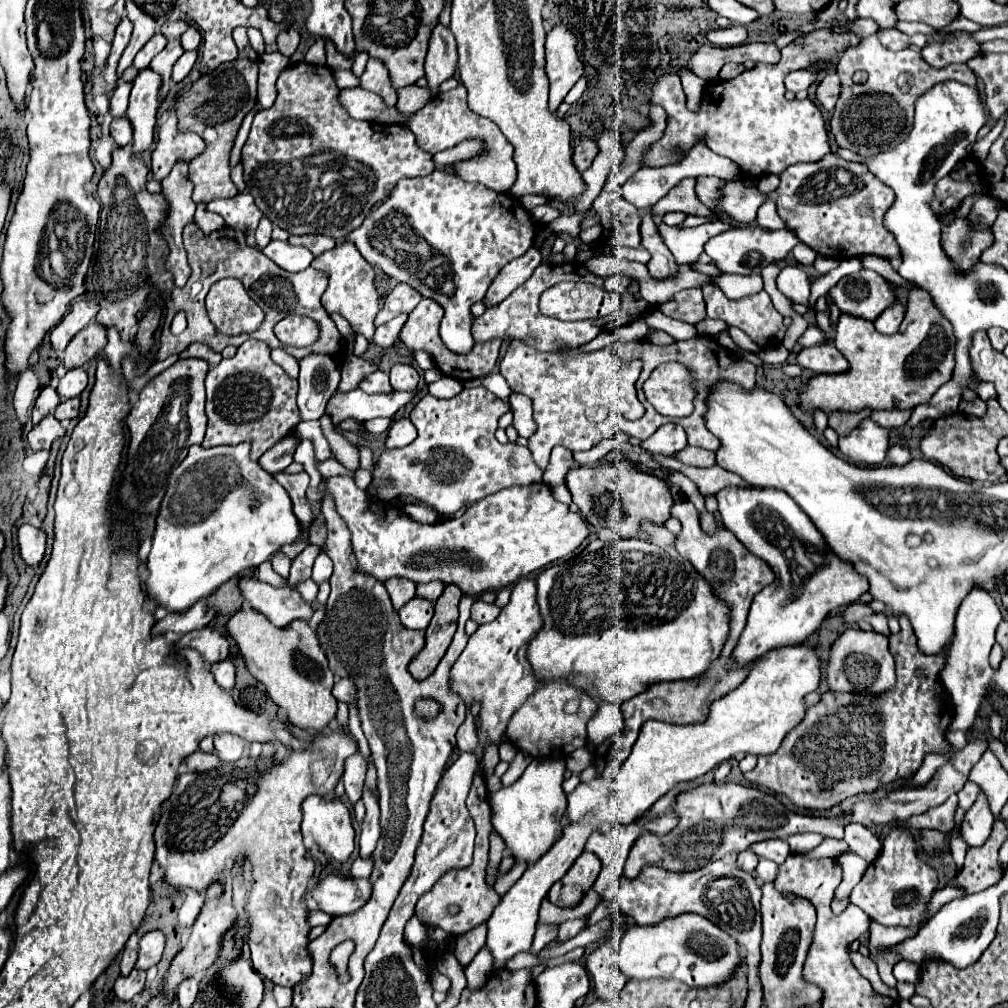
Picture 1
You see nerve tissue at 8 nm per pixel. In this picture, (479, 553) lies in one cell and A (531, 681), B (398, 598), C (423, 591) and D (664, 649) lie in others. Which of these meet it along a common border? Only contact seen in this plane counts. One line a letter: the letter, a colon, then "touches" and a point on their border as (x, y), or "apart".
A: touches (521, 578)
B: touches (401, 578)
C: touches (431, 582)
D: touches (556, 562)

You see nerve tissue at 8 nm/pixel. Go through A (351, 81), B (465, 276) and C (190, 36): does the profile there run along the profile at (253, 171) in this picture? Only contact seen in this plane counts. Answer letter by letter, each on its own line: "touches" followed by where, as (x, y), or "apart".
A: touches (335, 80)
B: touches (388, 195)
C: apart

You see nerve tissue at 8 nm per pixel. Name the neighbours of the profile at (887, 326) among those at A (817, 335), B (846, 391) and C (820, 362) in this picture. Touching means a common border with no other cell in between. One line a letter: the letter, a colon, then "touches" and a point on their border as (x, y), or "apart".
A: apart
B: touches (890, 333)
C: apart

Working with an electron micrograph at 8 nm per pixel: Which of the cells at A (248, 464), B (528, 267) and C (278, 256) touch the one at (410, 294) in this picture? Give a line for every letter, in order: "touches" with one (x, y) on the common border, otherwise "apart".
A: apart
B: apart
C: apart

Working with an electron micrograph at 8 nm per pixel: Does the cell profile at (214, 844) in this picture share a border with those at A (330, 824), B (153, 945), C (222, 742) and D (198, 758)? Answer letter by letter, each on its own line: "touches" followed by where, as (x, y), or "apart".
A: touches (302, 811)
B: apart
C: touches (231, 762)
D: touches (205, 771)

